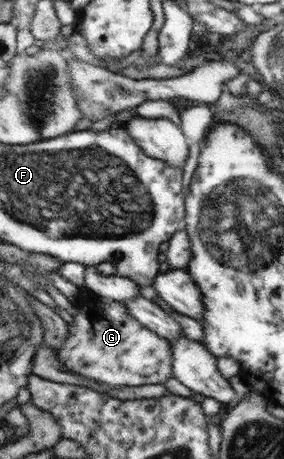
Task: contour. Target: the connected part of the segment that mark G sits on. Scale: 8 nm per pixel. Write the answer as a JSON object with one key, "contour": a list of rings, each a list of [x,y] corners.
{"contour":[[[81,288],[73,303],[77,313],[68,327],[67,341],[56,353],[57,360],[69,371],[107,385],[157,385],[173,376],[174,360],[166,338],[139,323],[123,302],[102,298],[91,291],[92,296],[87,296],[83,291],[89,290]]]}

